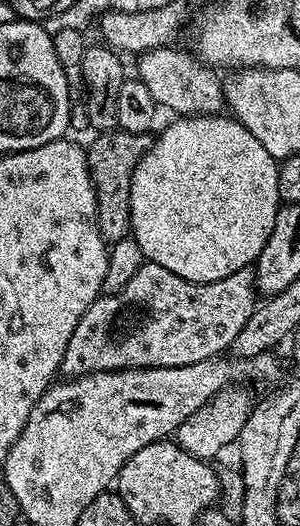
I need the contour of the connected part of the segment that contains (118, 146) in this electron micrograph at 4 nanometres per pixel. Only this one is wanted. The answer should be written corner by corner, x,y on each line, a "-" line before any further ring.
114,129
105,130
95,135
96,139
92,143
87,143
86,153
88,155
88,171
92,187
96,193
96,219
100,234
105,243
111,244
129,237
132,233
132,221
130,220
130,180
138,160
147,152
152,145
154,138
151,133
132,134
129,130

